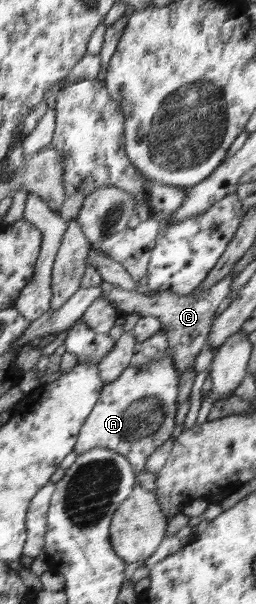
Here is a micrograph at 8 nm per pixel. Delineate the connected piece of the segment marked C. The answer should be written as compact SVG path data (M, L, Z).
M229 273L226 278L214 284L209 290L204 290L200 294L180 295L171 290L157 291L155 295L145 295L131 290L125 290L114 287L103 291L100 296L107 302L110 302L120 313L124 315L130 312L140 312L142 316L155 316L160 320L163 328L165 328L168 340L168 346L173 350L173 356L176 368L178 368L179 376L185 373L187 369L191 369L195 360L200 358L203 353L204 344L210 331L212 318L219 306L220 302L231 291L231 283L233 282L233 273Z

